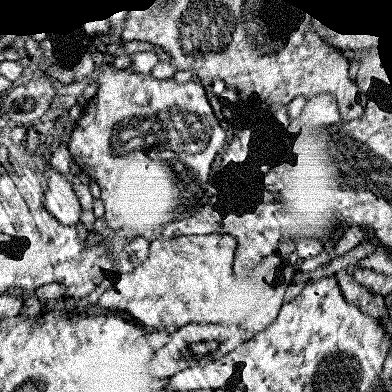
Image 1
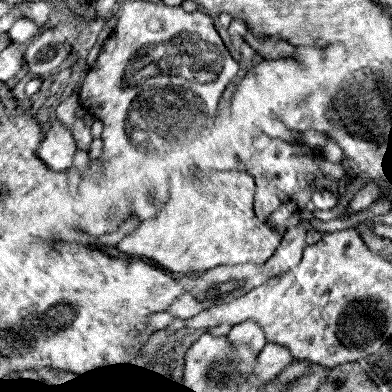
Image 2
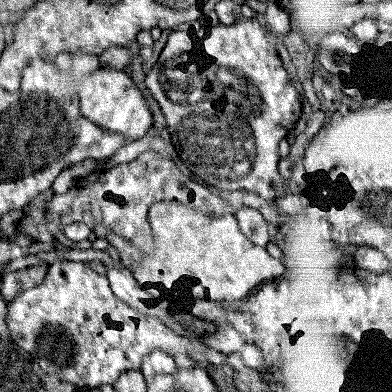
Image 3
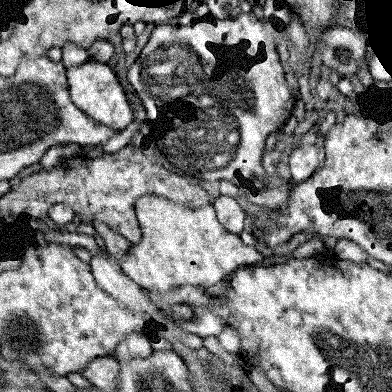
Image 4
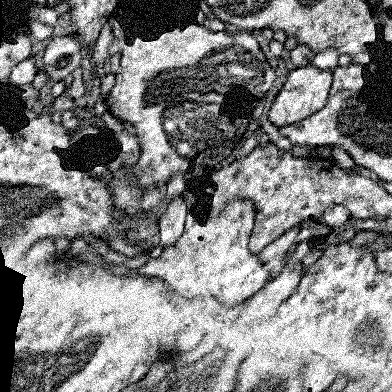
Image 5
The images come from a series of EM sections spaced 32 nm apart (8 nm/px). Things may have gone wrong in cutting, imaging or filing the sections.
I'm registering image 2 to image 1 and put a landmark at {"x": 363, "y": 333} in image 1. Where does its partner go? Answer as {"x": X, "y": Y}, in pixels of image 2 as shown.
{"x": 391, "y": 279}

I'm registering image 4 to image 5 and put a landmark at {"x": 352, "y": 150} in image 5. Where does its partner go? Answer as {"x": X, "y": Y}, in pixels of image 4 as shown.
{"x": 43, "y": 146}

